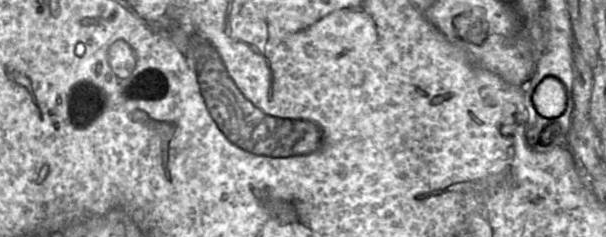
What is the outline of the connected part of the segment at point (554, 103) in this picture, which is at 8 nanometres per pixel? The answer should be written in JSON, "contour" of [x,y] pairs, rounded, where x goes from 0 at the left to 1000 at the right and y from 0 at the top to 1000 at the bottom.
{"contour":[[[911,321],[899,325],[883,371],[878,430],[891,489],[917,498],[934,447],[934,388],[927,350]]]}

